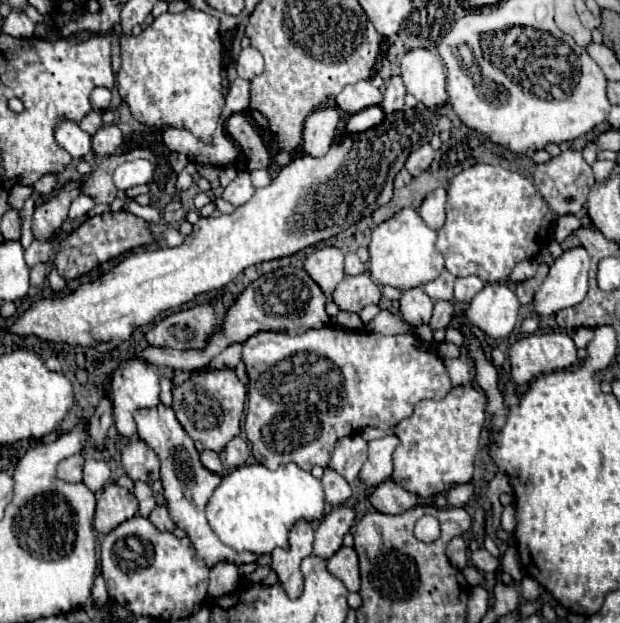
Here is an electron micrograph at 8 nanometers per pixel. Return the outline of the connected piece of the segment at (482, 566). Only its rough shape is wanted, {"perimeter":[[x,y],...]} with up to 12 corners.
{"perimeter":[[486,549],[472,553],[472,563],[480,571],[496,571],[498,559]]}

